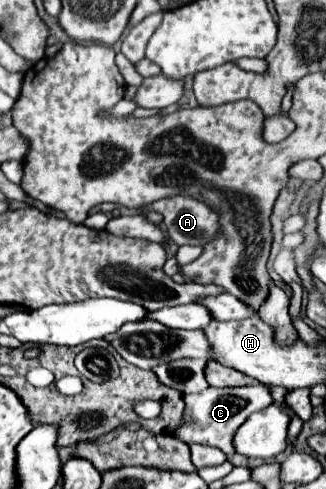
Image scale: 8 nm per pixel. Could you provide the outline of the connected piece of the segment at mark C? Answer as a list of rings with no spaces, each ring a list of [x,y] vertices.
[[[253,384],[253,386],[241,386],[241,388],[207,388],[199,394],[185,396],[185,422],[175,432],[177,438],[185,440],[187,444],[199,442],[209,446],[221,446],[225,454],[235,454],[233,436],[237,428],[257,410],[267,408],[273,402],[271,390],[267,384]]]

